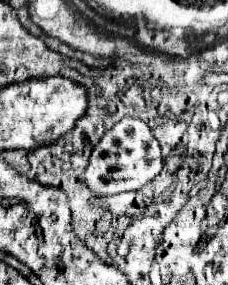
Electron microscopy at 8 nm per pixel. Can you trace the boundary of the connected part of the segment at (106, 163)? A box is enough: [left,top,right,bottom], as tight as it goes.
[82,119,162,195]

